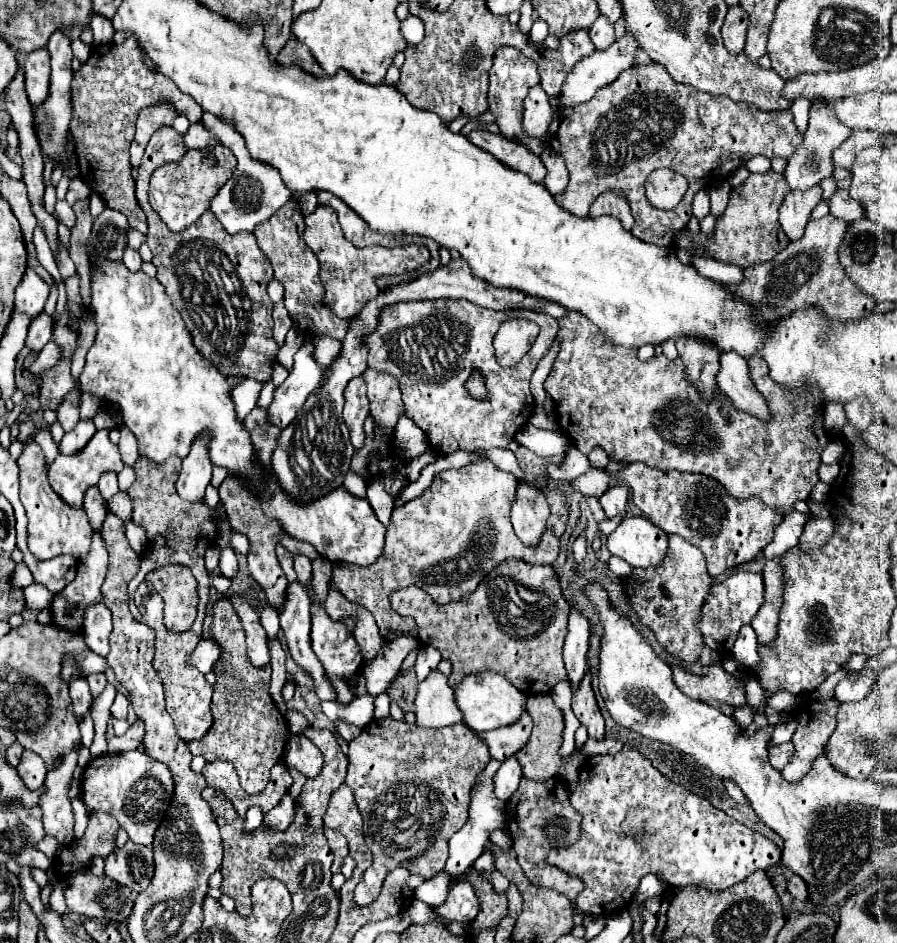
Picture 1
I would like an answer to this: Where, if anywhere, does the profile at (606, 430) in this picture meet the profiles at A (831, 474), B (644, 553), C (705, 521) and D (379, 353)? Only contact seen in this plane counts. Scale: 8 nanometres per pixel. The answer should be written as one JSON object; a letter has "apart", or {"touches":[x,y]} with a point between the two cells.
{"A":{"touches":[817,472]},"B":"apart","C":{"touches":[713,479]},"D":{"touches":[557,330]}}

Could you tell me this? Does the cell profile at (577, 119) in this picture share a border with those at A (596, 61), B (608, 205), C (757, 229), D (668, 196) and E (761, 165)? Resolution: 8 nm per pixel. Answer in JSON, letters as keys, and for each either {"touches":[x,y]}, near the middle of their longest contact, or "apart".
{"A":{"touches":[599,88]},"B":{"touches":[624,196]},"C":{"touches":[675,234]},"D":{"touches":[676,171]},"E":{"touches":[756,155]}}

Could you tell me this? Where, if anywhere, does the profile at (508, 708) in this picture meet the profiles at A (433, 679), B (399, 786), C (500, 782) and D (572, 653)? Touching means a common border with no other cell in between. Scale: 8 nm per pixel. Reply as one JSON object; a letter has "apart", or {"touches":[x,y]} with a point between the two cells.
{"A":{"touches":[458,707]},"B":{"touches":[468,727]},"C":"apart","D":"apart"}

